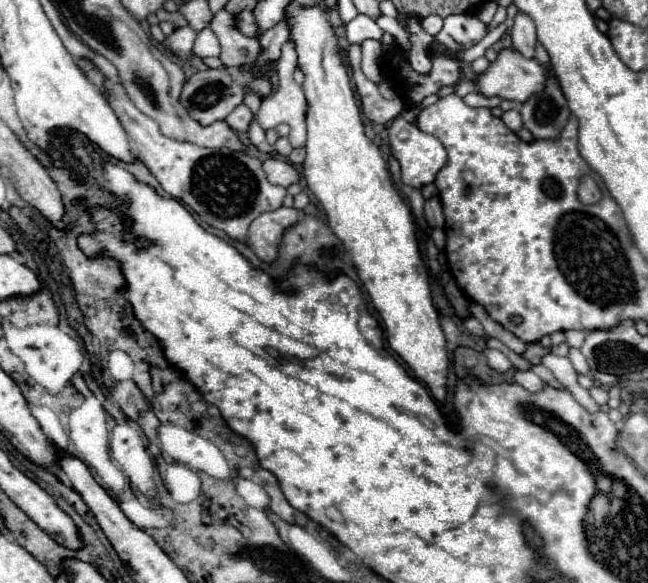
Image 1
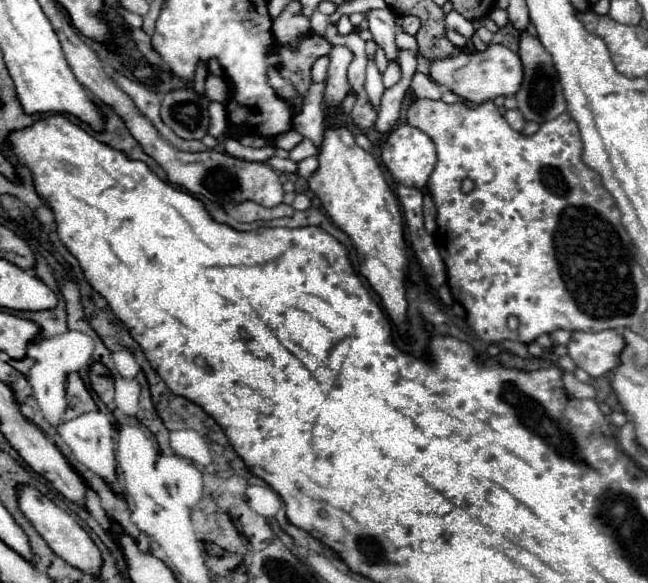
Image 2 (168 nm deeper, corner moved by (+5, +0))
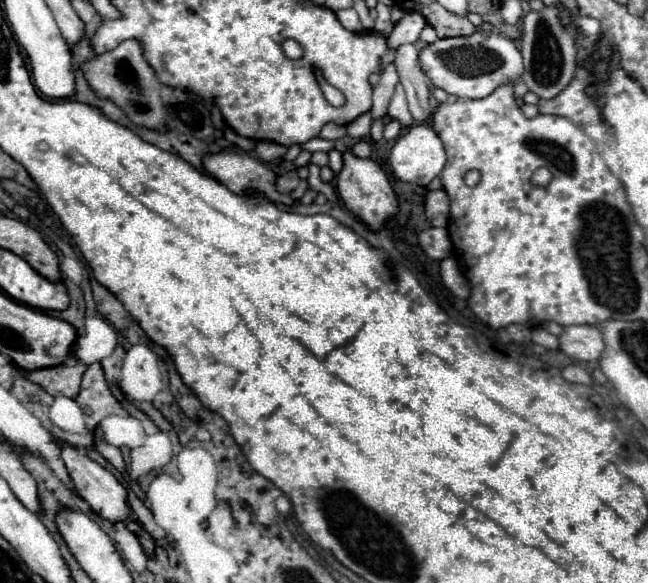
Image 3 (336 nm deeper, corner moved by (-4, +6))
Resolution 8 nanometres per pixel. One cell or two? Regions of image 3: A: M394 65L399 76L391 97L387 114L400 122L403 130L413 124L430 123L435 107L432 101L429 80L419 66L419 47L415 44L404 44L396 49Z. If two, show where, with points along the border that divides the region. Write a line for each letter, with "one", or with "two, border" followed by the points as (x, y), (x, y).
A: two, border (400, 83), (404, 91), (409, 113), (415, 123)

